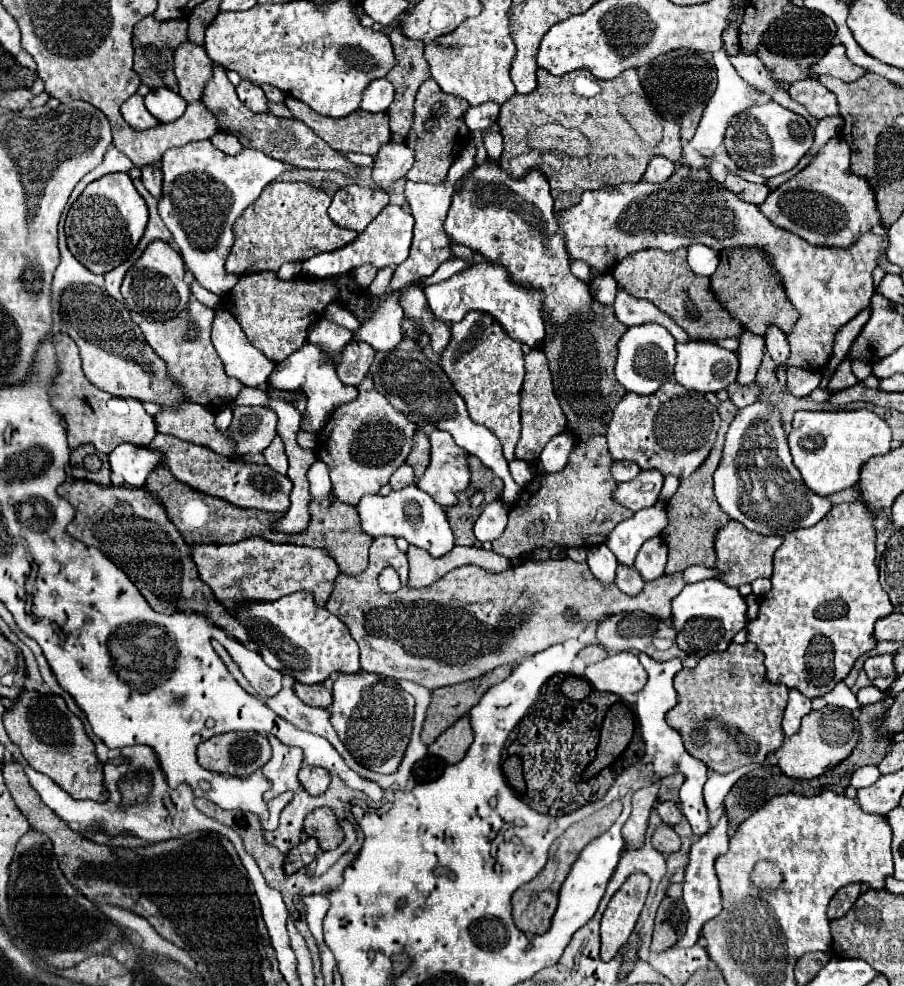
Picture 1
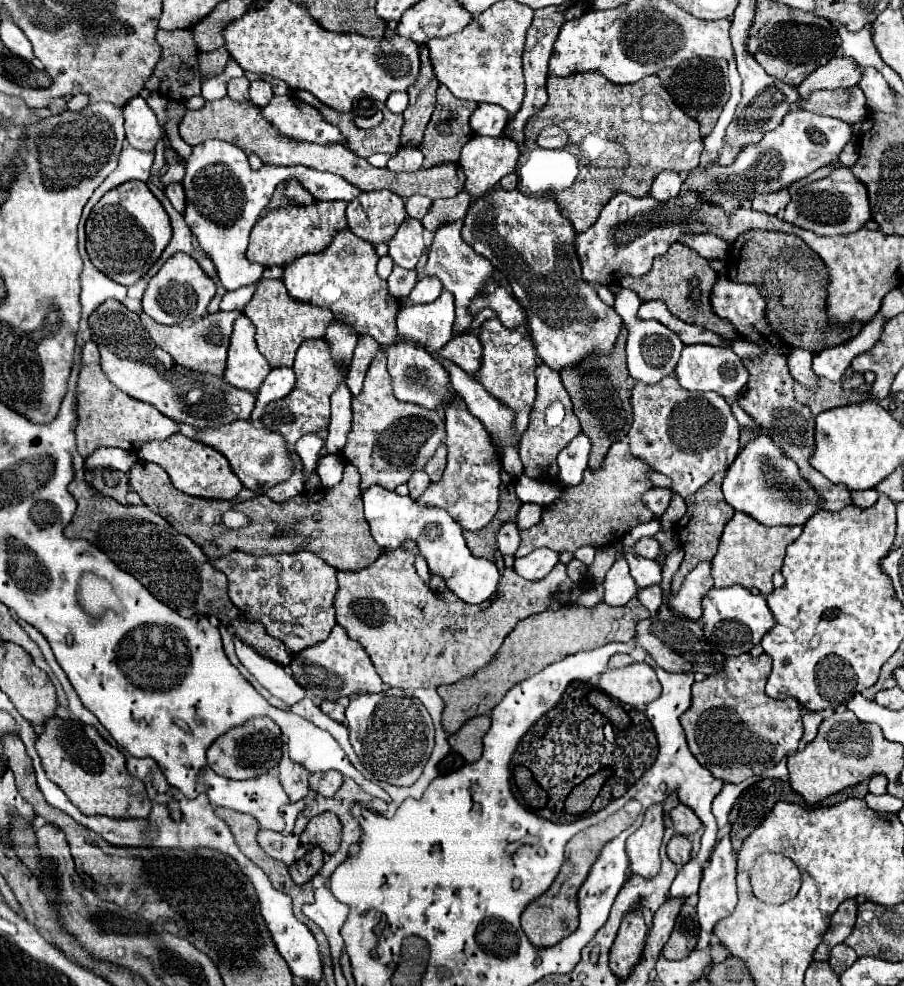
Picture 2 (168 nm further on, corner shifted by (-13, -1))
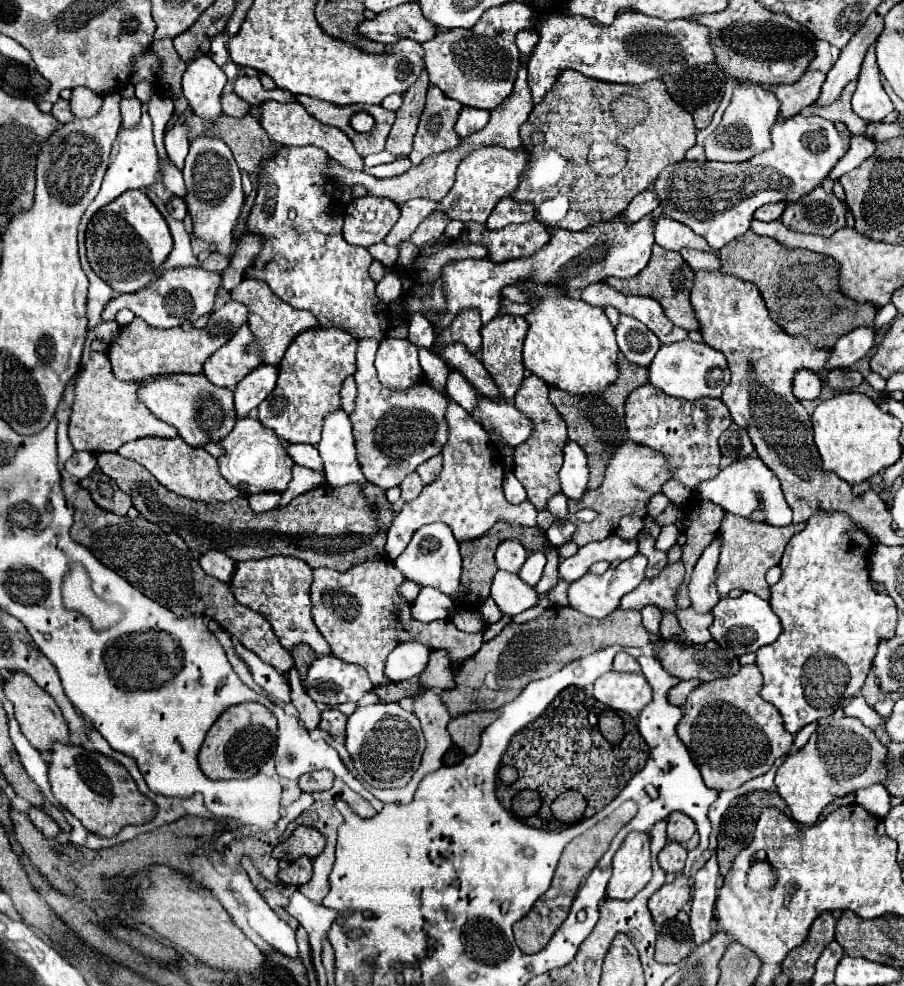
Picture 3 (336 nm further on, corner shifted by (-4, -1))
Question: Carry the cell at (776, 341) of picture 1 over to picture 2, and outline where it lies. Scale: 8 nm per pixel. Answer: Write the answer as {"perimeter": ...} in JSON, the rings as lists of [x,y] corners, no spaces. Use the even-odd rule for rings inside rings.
{"perimeter":[[[792,349],[790,357],[788,357],[788,365],[790,365],[790,373],[792,377],[804,385],[810,391],[818,389],[818,375],[814,375],[812,367],[812,353],[804,351],[804,349]]]}

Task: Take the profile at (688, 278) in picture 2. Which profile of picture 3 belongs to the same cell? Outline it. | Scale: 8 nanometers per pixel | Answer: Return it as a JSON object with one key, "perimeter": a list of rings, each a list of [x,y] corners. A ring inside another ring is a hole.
{"perimeter":[[[659,245],[653,247],[653,255],[649,265],[633,279],[617,279],[617,277],[609,277],[605,279],[607,285],[615,287],[617,291],[625,293],[625,295],[643,295],[643,297],[653,297],[655,301],[661,303],[665,315],[677,325],[683,327],[687,331],[699,331],[699,321],[695,319],[695,311],[691,307],[689,295],[693,289],[693,281],[695,281],[695,273],[693,269],[685,263],[685,259],[677,253],[677,251],[667,251]]]}

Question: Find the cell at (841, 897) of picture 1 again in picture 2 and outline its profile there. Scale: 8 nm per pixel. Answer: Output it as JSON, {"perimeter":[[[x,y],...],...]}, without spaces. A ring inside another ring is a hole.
{"perimeter":[[[848,899],[848,901],[844,901],[844,903],[838,907],[838,911],[832,915],[830,927],[828,927],[828,931],[826,931],[826,935],[824,935],[824,939],[822,939],[822,943],[820,943],[820,945],[816,947],[816,951],[814,951],[814,961],[826,961],[830,949],[832,949],[834,945],[842,943],[842,941],[850,935],[850,931],[852,931],[852,927],[854,927],[854,921],[856,921],[856,901],[854,901],[854,899]]]}

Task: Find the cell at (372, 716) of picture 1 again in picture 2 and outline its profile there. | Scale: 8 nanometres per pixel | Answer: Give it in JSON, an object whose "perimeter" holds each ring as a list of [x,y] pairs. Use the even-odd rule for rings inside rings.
{"perimeter":[[[402,689],[362,693],[350,699],[346,719],[350,743],[360,763],[378,781],[386,781],[396,787],[410,787],[416,783],[434,749],[434,725],[426,707],[418,699],[408,697]]]}

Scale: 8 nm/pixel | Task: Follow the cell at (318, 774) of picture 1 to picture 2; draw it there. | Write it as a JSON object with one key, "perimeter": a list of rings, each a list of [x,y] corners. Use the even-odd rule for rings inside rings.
{"perimeter":[[[324,771],[324,773],[314,773],[310,777],[310,789],[324,797],[332,797],[342,785],[342,773],[338,771]]]}

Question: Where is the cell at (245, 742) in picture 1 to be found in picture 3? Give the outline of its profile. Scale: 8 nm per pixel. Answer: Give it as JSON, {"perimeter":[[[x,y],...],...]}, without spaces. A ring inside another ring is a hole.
{"perimeter":[[[241,703],[225,711],[209,729],[201,751],[199,767],[209,779],[249,779],[277,749],[277,719],[259,703]]]}

